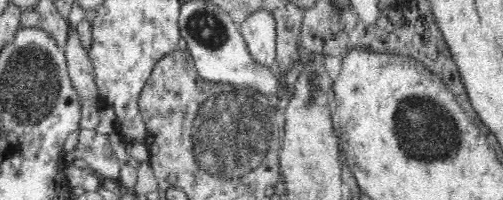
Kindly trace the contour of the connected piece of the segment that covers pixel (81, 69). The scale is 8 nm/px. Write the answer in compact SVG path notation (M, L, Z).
M69 28L65 45L68 76L74 90L80 96L80 129L93 129L100 123L98 112L99 93L96 87L94 68L86 49L80 42L77 30Z

